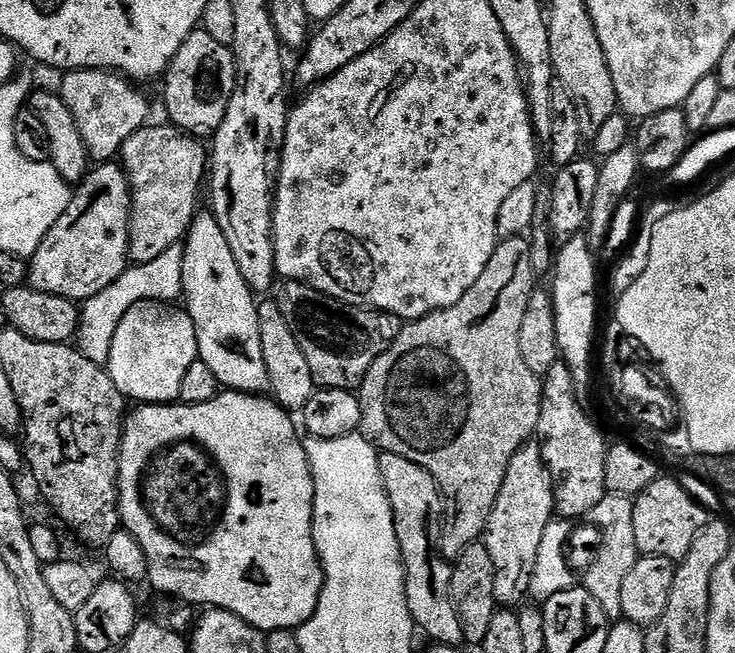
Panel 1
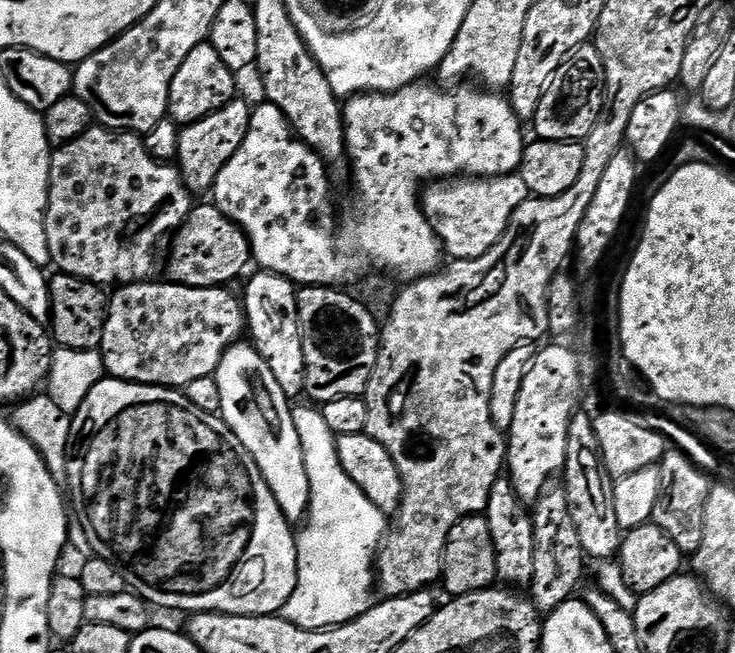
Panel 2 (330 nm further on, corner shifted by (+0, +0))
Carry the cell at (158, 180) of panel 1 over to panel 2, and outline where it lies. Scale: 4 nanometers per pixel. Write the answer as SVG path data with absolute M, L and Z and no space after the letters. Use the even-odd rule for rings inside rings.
M233 98L226 107L212 112L198 122L180 128L180 141L176 155L180 174L183 176L184 184L188 187L189 192L207 193L215 184L222 166L226 166L226 162L230 162L230 158L234 158L238 146L242 146L250 126L253 105L240 99Z

